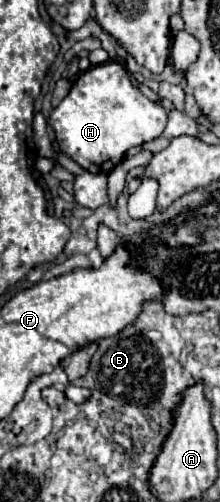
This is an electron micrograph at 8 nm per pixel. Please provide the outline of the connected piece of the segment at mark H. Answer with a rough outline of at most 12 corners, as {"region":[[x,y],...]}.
{"region":[[116,61],[84,71],[48,119],[60,149],[110,173],[160,137],[164,107]]}

